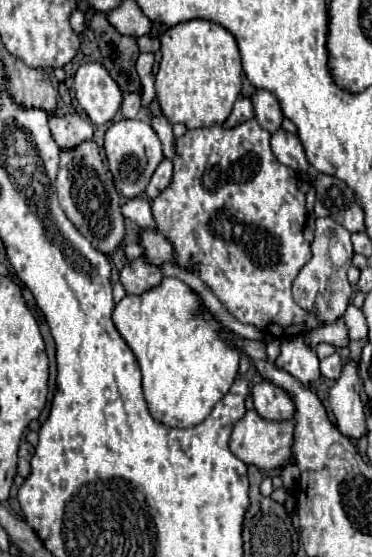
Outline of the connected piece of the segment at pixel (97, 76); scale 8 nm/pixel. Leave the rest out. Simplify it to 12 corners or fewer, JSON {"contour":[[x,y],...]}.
{"contour":[[96,62],[76,70],[78,104],[96,126],[122,104],[118,84]]}

